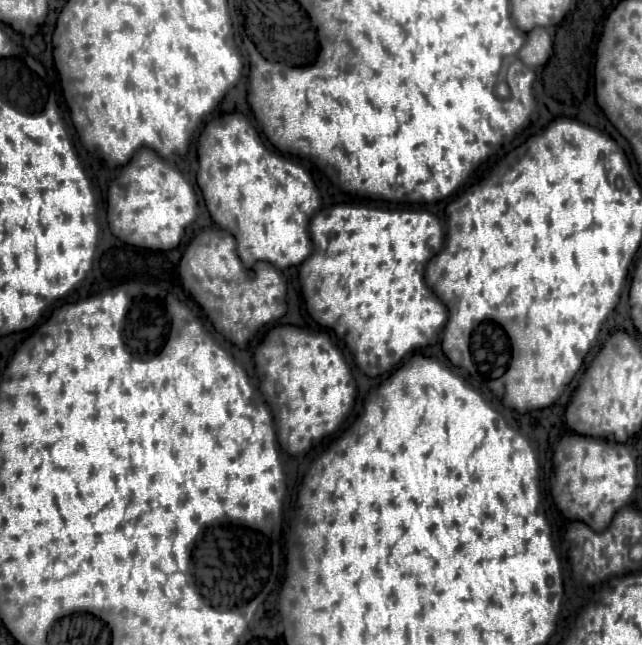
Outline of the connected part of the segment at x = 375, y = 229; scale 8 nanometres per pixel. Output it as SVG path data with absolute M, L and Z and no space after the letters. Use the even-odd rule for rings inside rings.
M334 204L329 208L319 210L311 218L309 232L311 232L313 252L299 266L299 282L301 282L301 292L305 294L305 306L307 306L307 310L313 310L315 322L319 322L325 328L333 328L341 338L345 338L345 344L353 352L356 364L367 376L375 378L379 374L388 373L396 368L399 362L401 364L409 354L413 354L415 350L437 342L439 330L443 328L443 324L447 320L447 308L443 306L443 302L439 302L439 298L435 298L433 290L425 284L425 276L423 276L427 262L443 248L443 228L441 228L441 222L433 214L429 214L427 210L388 210L366 205Z

